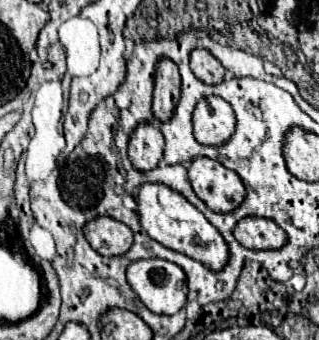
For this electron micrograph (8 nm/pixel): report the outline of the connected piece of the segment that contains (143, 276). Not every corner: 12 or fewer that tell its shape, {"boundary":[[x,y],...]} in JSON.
{"boundary":[[165,259],[129,265],[141,303],[175,315],[187,303],[183,269]]}

